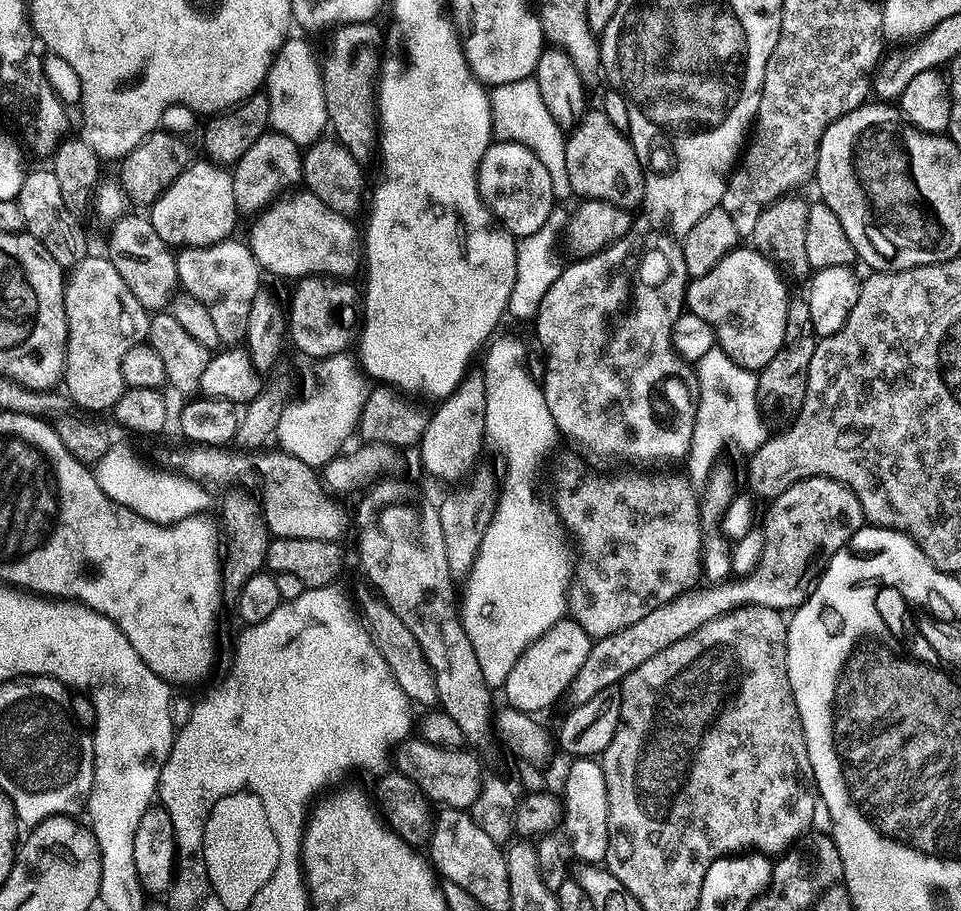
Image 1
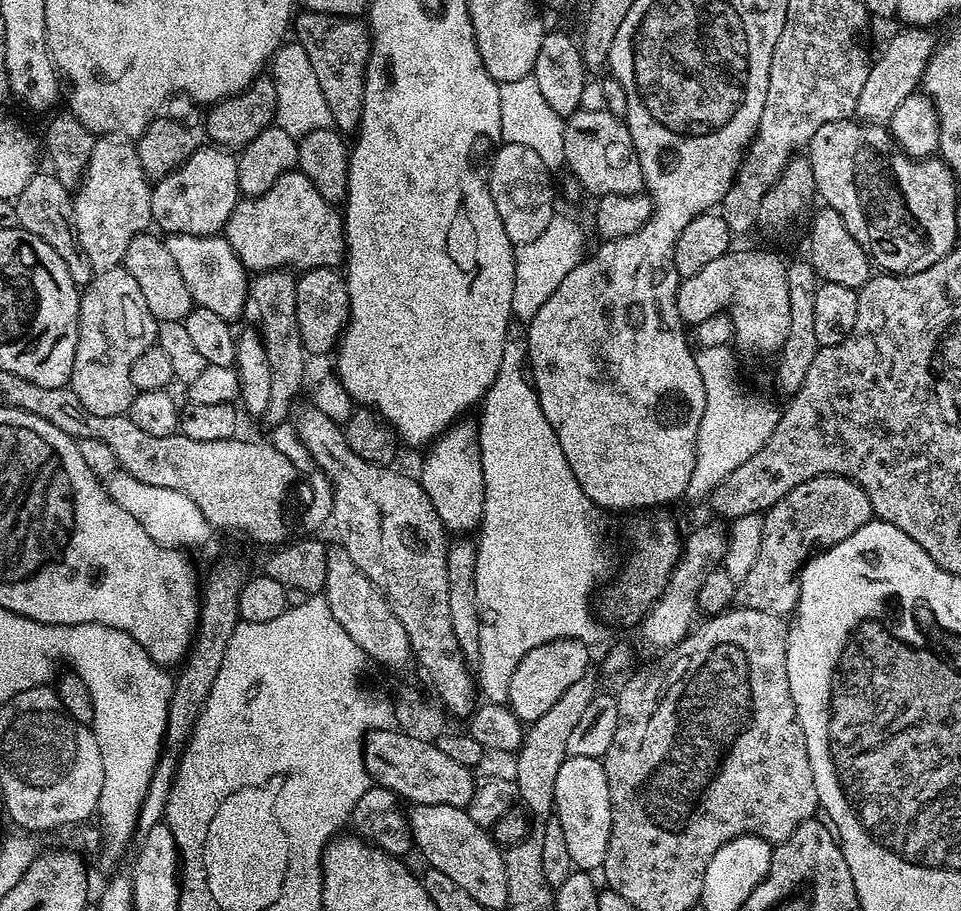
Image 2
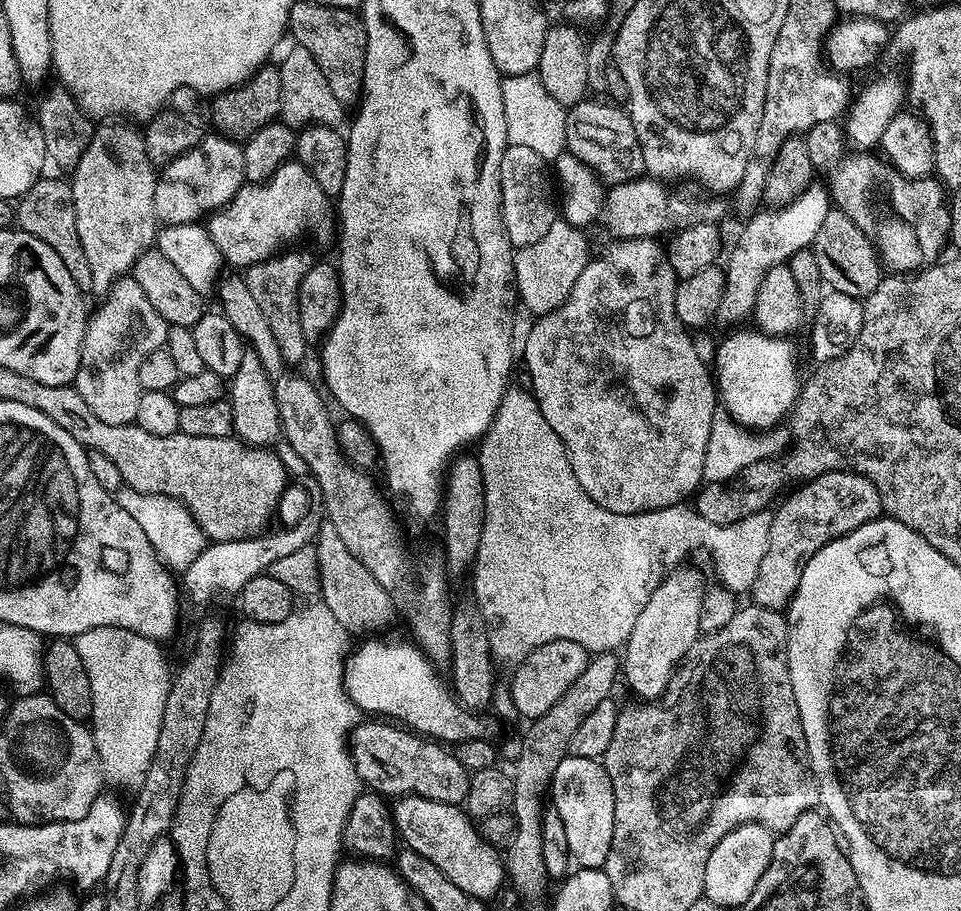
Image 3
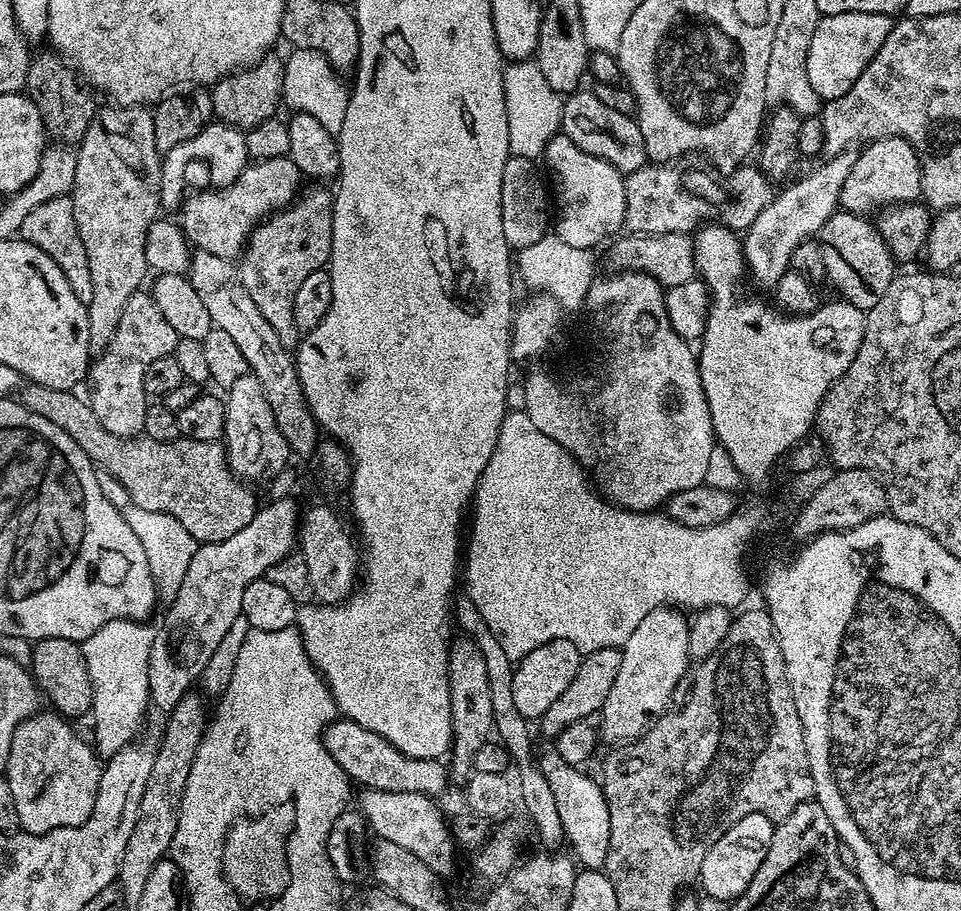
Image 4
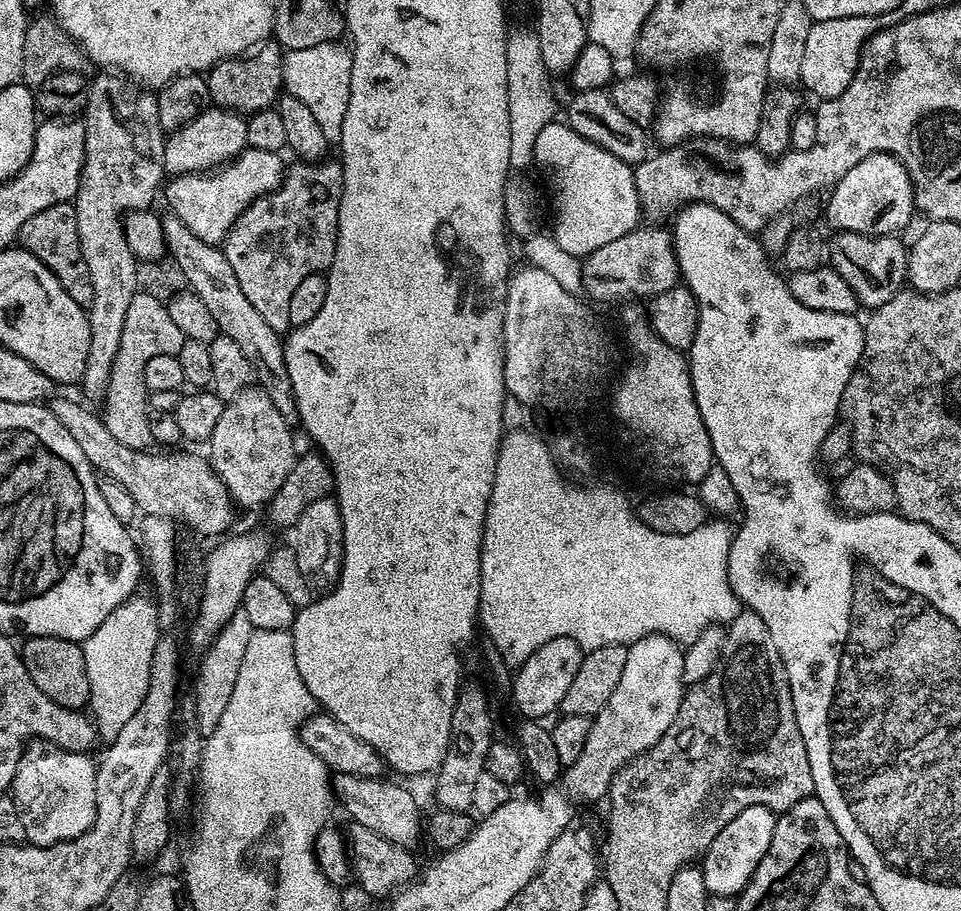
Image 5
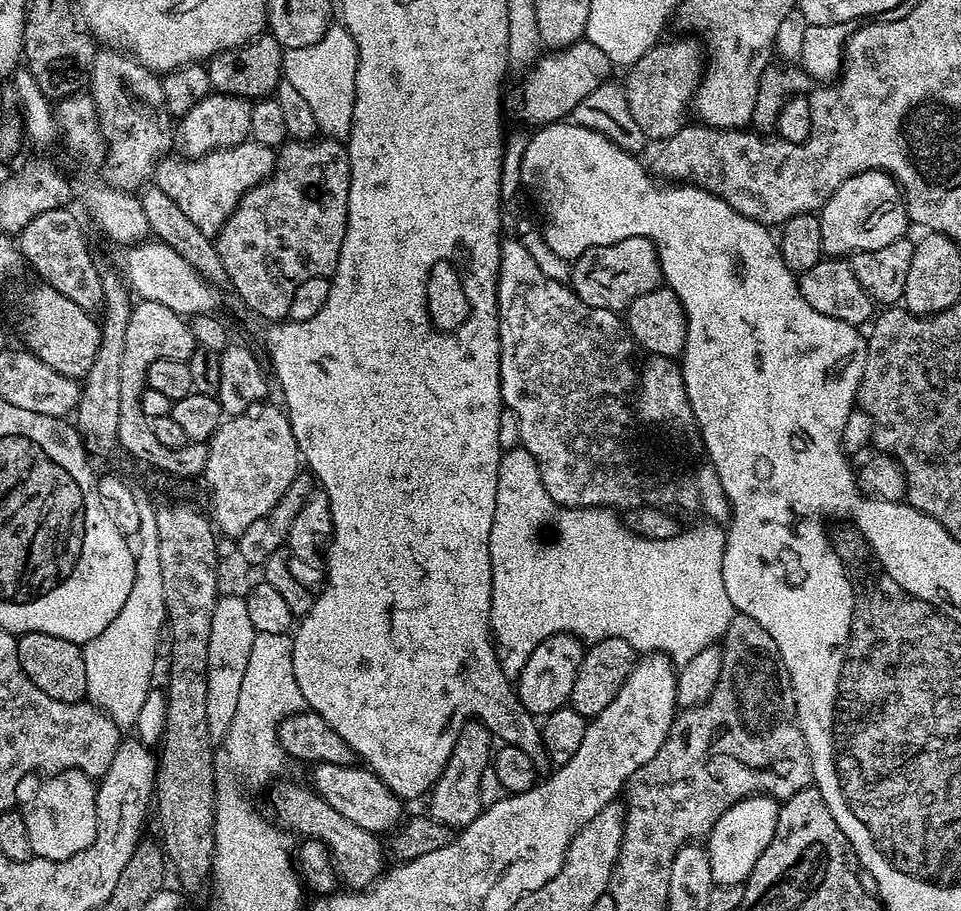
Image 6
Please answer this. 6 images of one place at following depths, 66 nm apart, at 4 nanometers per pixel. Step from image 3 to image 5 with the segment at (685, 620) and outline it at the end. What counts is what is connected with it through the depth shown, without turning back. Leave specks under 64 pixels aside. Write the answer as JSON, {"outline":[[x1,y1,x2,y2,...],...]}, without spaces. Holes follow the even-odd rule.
{"outline":[[651,632,641,640,627,645,626,666,622,678,610,694,610,702,592,717,586,746,578,754,578,762,567,765,562,772,562,785,576,800,607,797,608,785,618,769,628,761,650,750,663,738,674,722,684,699,684,648,662,632]]}

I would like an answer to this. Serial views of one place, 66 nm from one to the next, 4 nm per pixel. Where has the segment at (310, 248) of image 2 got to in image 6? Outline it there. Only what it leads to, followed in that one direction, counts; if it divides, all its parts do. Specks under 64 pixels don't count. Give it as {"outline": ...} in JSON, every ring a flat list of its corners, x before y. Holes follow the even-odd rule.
{"outline":[[249,138,232,148,219,148,205,156,185,158,179,154,169,154,156,163,154,184,162,190,162,194,174,198,175,204,182,209,182,214,186,214,186,218,190,218,190,222,194,222,194,226,198,226,202,234,215,237,241,198,254,186,263,182,272,173,275,165,276,152,270,146,262,146,262,142]]}

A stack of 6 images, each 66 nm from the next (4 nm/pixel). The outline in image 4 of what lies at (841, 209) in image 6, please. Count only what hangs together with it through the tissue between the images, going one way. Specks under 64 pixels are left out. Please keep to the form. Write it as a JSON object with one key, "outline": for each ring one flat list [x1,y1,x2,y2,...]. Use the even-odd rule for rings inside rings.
{"outline":[[884,136,859,149,857,162,841,188,839,207,846,212,868,214,871,208,880,210,889,204,907,204,919,196,920,159,916,151,900,136]]}

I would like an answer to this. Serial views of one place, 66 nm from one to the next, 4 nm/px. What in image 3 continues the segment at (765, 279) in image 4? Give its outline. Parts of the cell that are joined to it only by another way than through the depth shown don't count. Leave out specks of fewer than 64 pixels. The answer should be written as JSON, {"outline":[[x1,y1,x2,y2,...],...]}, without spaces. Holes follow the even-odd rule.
{"outline":[[818,180,813,181,811,184,808,184,807,188,800,194,797,198,794,200,791,200,790,203,784,204,780,208,768,208,765,210,757,211,756,213,753,213,752,216,750,216,743,224,745,224,744,228,741,230,737,240,736,244,730,254,730,260,728,264,726,263,725,267,725,282,724,282,724,288,723,288,723,296,720,299,720,304,718,306,718,310,716,311,715,315,715,321,719,324,719,322,726,326,725,328,732,328,735,326,738,326,742,320,748,319,753,315,753,312,755,311,755,307,757,304,757,294,758,290,760,289,761,282,764,281,765,274,768,272,768,270,772,269,776,265,785,264,787,263,787,260,793,256,794,253,797,253,798,250,804,249,806,247,811,247,811,244,814,240,814,238,817,236,819,227,822,226,823,219,826,218,826,214,828,214,832,209,832,203,831,203,831,193,829,192,829,189,824,185,824,187,819,183]]}

